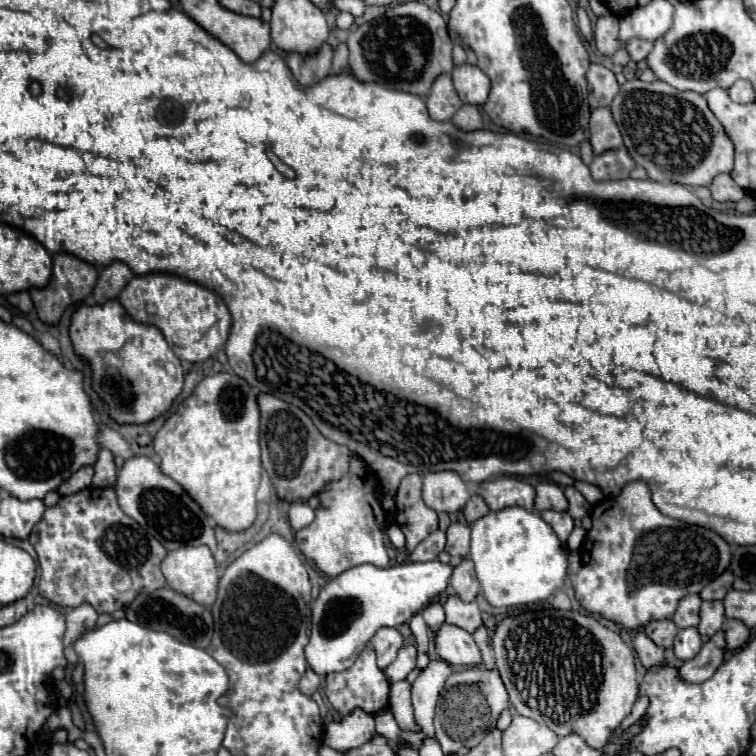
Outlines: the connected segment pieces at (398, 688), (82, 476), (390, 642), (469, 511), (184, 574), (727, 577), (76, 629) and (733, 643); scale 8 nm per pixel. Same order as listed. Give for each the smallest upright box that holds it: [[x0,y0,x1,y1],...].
[[390,680,418,730],[58,466,92,496],[370,628,402,668],[464,494,490,524],[162,546,220,606],[700,570,734,600],[64,604,98,666],[724,618,750,650]]

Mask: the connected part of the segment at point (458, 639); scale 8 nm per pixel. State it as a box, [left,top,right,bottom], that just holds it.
[434,624,482,666]

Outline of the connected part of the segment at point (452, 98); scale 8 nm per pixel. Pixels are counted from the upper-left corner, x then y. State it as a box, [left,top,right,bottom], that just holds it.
[426,74,462,120]

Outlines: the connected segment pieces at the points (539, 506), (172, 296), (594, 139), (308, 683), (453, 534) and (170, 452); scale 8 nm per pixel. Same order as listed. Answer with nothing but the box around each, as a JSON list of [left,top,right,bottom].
[[536,482,568,512],[118,274,232,364],[590,108,622,156],[300,668,320,696],[446,524,470,560],[154,374,260,532]]

